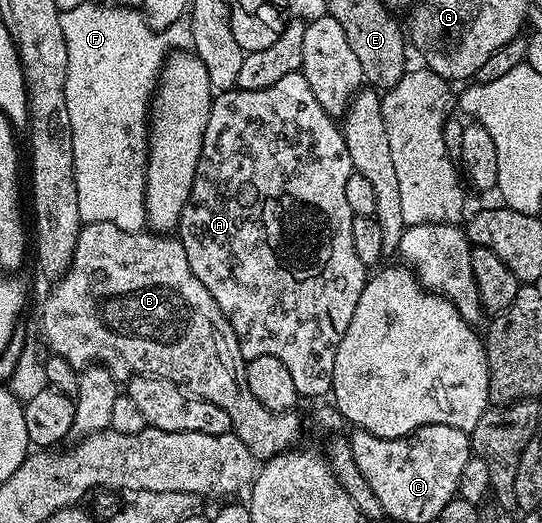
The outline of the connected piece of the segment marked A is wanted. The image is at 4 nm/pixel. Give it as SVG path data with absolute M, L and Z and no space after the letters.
M301 71L284 75L284 79L279 79L277 83L272 83L272 87L264 87L260 91L235 87L227 93L215 96L208 127L204 127L204 147L200 151L196 179L192 179L192 191L188 195L188 203L178 220L176 236L188 254L192 275L196 275L196 279L200 279L204 287L208 287L208 295L216 299L220 311L228 319L238 340L243 361L251 361L260 355L272 355L272 359L280 359L280 363L288 367L298 396L302 399L331 392L336 347L340 347L340 339L344 339L344 331L348 331L348 323L352 323L356 303L360 303L360 295L368 280L368 266L360 263L360 258L356 256L356 250L352 247L352 219L355 216L352 207L348 207L348 198L344 192L353 172L354 164L348 155L348 147L344 143L339 122L327 115L324 107L320 107L316 95L312 95L308 79L304 79Z

